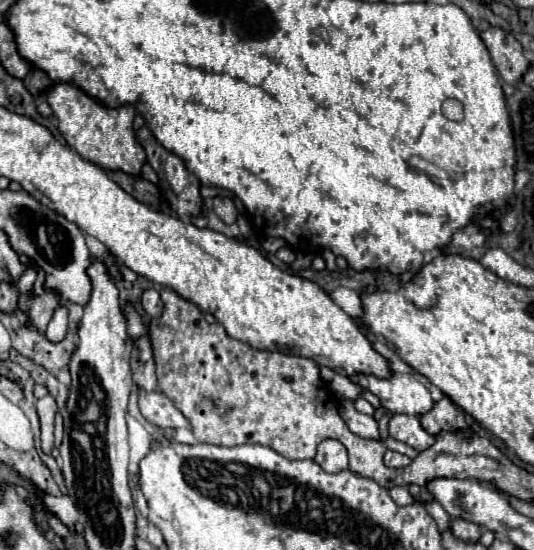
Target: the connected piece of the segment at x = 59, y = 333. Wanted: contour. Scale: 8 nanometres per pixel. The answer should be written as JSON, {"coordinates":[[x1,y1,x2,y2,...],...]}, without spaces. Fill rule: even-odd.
{"coordinates":[[59,307,59,309,55,311,55,315,53,315,53,319,51,319,49,325,47,325,45,337,47,337,51,343,59,343,59,341,65,339,67,327,69,327,69,323,67,323,67,309,65,309,65,307]]}

